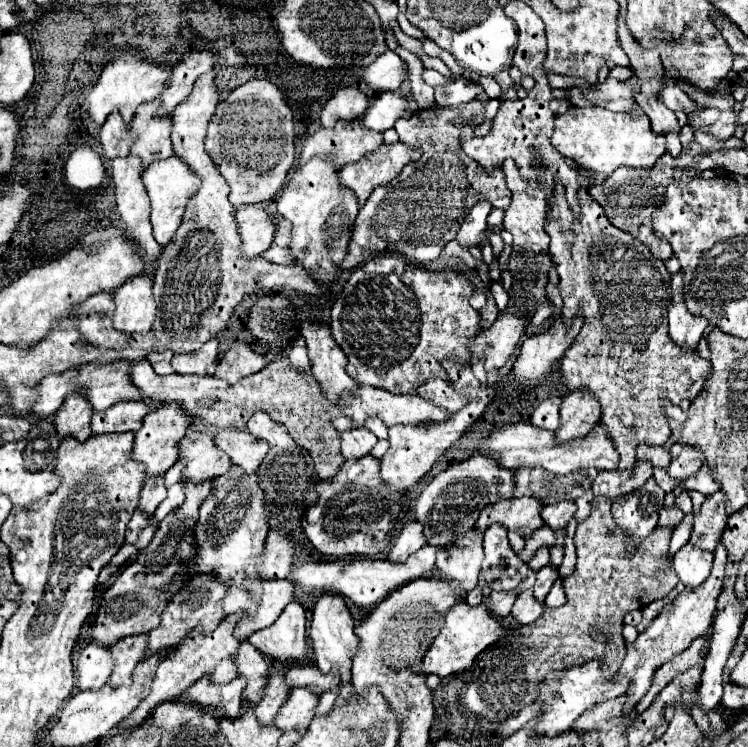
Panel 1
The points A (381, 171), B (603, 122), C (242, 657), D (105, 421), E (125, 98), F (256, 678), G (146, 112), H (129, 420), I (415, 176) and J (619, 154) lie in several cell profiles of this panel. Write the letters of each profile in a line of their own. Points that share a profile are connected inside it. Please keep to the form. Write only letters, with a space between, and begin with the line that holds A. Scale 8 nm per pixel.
A
B J
C F
D H
E
G
I

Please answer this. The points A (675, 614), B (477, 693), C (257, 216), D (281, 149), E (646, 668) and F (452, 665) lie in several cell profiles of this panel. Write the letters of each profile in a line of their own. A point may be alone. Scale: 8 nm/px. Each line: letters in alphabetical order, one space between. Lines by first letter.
A E
B
C
D
F

